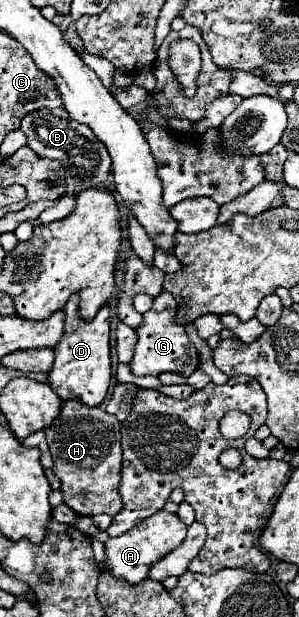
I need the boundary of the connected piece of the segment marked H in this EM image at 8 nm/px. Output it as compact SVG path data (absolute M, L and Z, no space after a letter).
M69 400L63 404L57 420L43 432L53 456L51 470L61 480L63 502L79 516L115 516L123 508L117 492L121 478L121 434L117 418L101 408L89 408L79 400Z

